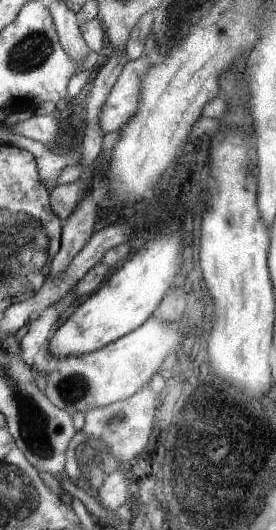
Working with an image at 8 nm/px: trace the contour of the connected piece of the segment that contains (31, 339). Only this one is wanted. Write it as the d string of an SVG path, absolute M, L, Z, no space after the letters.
M49 305L41 310L37 319L27 322L26 332L20 334L20 356L26 366L30 367L33 365L33 357L35 357L37 351L45 345L45 341L51 337L49 329L56 319L56 311Z

